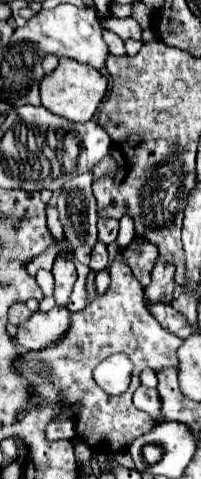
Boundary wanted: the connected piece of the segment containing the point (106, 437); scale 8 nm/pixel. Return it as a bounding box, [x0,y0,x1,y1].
[17,250,181,454]

